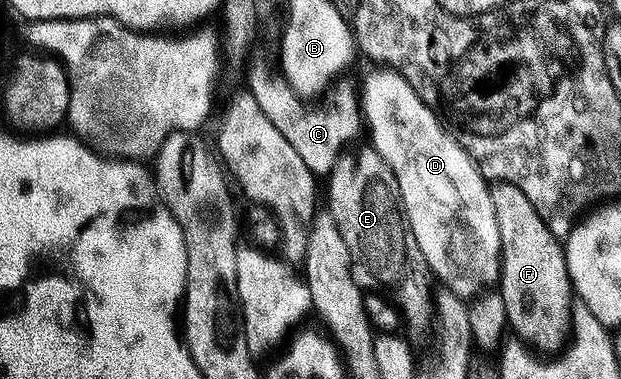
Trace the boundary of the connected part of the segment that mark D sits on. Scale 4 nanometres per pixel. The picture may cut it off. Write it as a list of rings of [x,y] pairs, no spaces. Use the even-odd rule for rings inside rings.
[[[382,65],[370,69],[372,71],[363,79],[361,102],[365,131],[371,134],[370,146],[383,158],[385,165],[393,169],[393,177],[397,177],[404,216],[434,278],[438,282],[440,279],[443,282],[440,284],[454,295],[474,297],[499,278],[501,233],[497,213],[493,213],[488,180],[483,178],[473,155],[471,159],[470,153],[450,135],[452,132],[444,126],[439,116],[427,108],[421,97],[417,97],[405,77]]]

